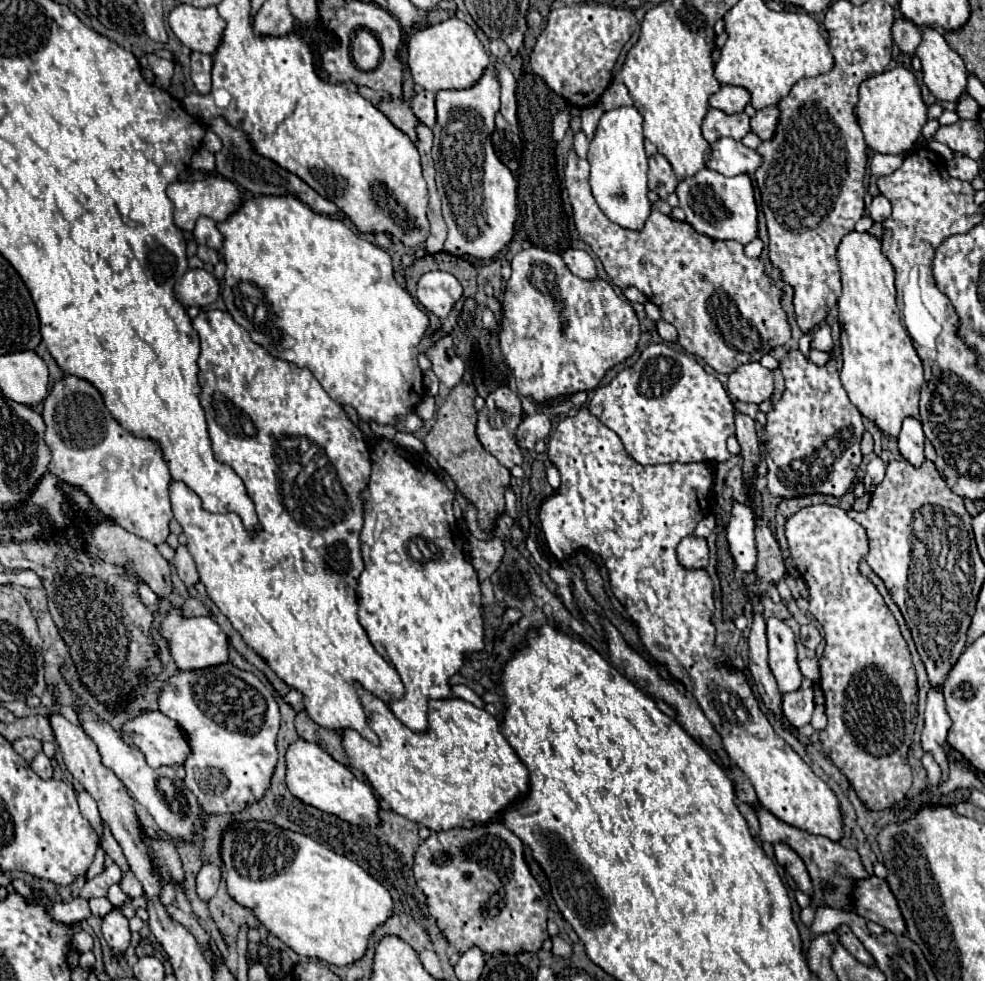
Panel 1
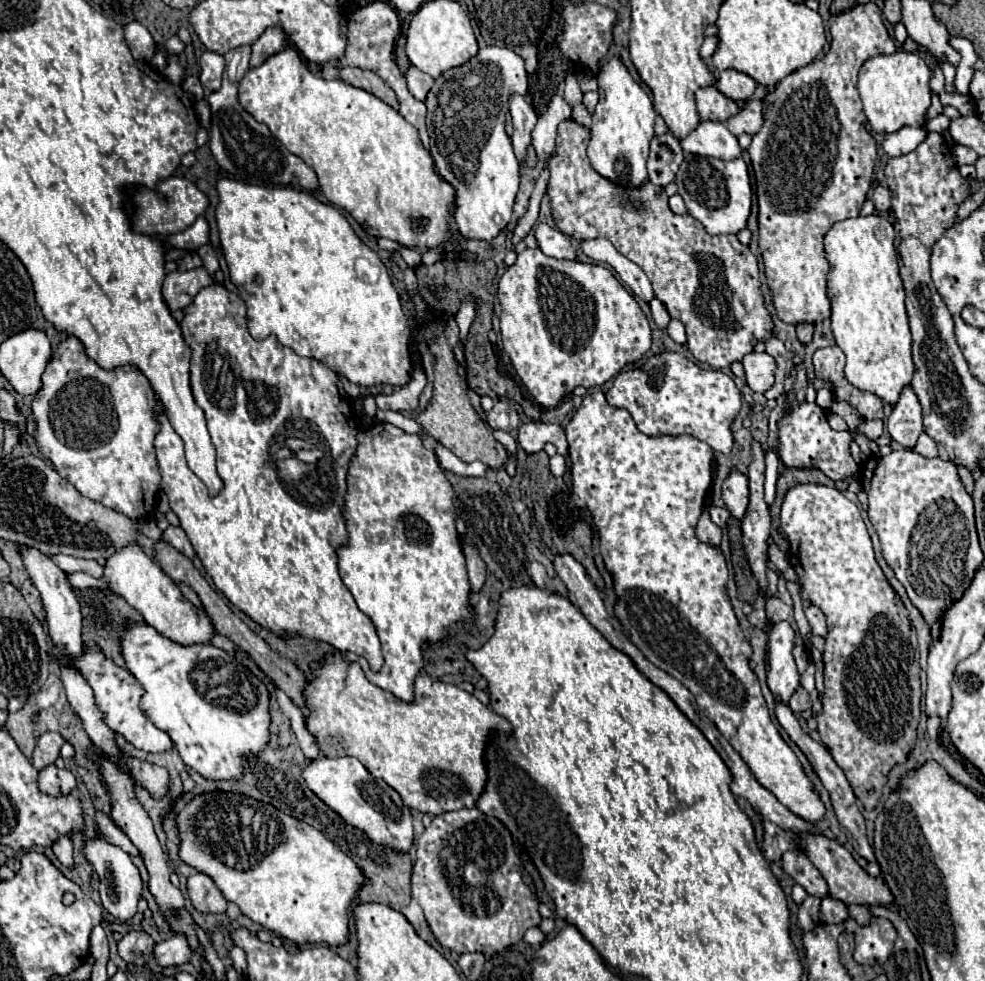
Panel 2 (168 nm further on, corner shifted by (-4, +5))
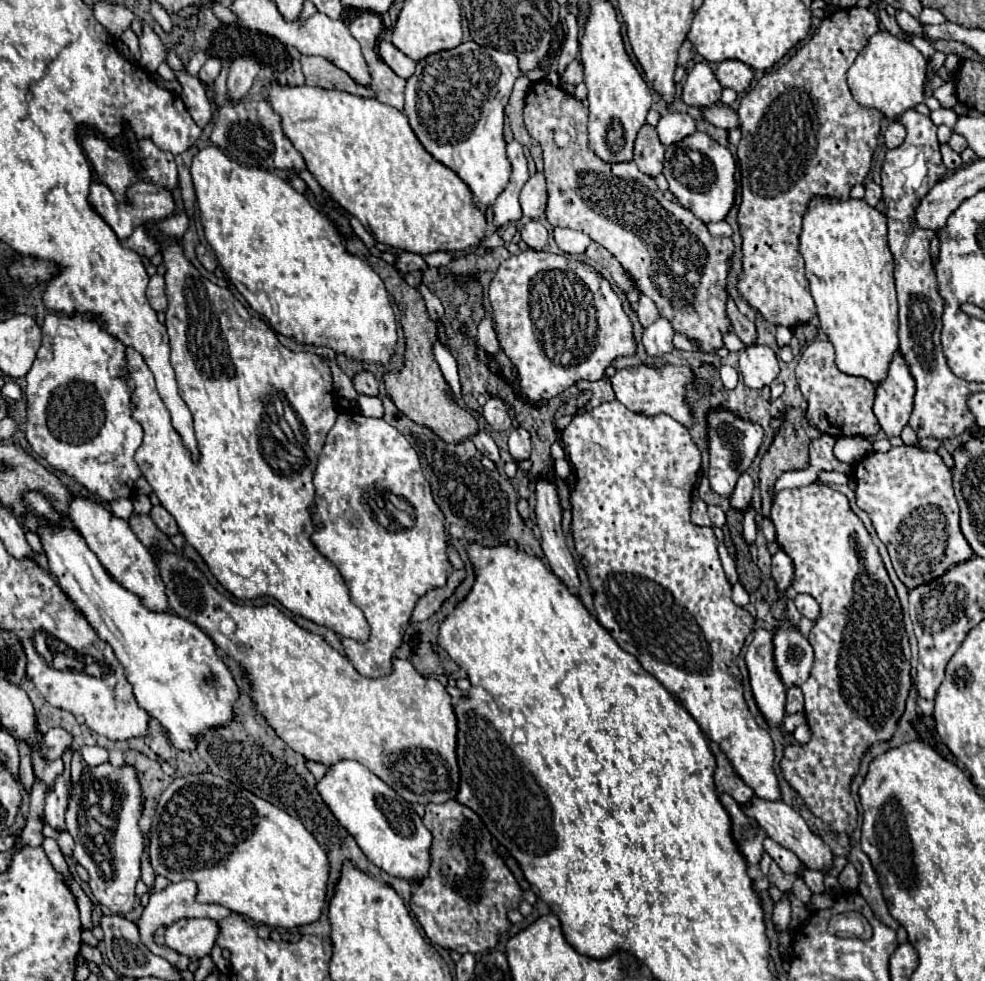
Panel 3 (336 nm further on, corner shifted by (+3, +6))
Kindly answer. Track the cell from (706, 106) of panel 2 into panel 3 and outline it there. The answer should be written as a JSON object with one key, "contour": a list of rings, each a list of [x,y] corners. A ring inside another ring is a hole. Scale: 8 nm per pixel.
{"contour":[[[706,61],[696,63],[694,69],[688,71],[688,79],[684,83],[682,101],[688,107],[712,107],[720,101],[722,87],[716,81],[712,69],[706,65]]]}

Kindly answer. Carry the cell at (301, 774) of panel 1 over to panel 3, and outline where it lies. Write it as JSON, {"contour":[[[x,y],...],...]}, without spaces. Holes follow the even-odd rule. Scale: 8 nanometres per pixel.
{"contour":[[[338,761],[328,767],[320,781],[316,781],[316,791],[374,865],[388,875],[404,877],[408,881],[418,881],[426,875],[430,867],[428,849],[432,835],[422,825],[416,811],[412,811],[410,803],[390,789],[378,775],[362,767],[358,761]]]}

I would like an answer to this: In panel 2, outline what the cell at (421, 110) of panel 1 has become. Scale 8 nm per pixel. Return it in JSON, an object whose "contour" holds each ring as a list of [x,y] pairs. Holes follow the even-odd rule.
{"contour":[[[413,64],[407,68],[405,72],[405,80],[407,80],[407,88],[411,90],[411,94],[417,100],[425,100],[425,94],[429,92],[429,88],[433,86],[433,78],[425,72],[421,72],[419,68],[413,68]]]}

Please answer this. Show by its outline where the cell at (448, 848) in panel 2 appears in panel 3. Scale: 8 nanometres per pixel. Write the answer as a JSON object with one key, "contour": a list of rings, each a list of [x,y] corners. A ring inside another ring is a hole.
{"contour":[[[458,801],[450,803],[428,803],[424,825],[432,833],[432,845],[430,845],[430,869],[424,879],[420,879],[414,885],[412,897],[410,897],[410,909],[416,915],[418,923],[422,925],[428,939],[450,951],[458,953],[482,953],[490,951],[498,945],[498,939],[504,937],[510,931],[508,911],[518,909],[522,903],[522,889],[510,869],[506,867],[504,859],[494,851],[492,847],[492,835],[482,823],[482,819],[468,807],[464,807]]]}

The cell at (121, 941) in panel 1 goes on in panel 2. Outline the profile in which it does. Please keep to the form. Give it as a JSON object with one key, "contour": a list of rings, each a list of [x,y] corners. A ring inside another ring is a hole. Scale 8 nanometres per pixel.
{"contour":[[[99,830],[93,838],[83,838],[81,850],[83,850],[87,862],[91,862],[91,866],[95,868],[95,872],[99,876],[99,894],[101,894],[103,908],[121,922],[131,920],[137,912],[137,902],[141,900],[141,890],[143,890],[141,874],[139,874],[137,866],[131,862],[131,856],[127,852],[123,852],[119,846],[109,844]]]}

